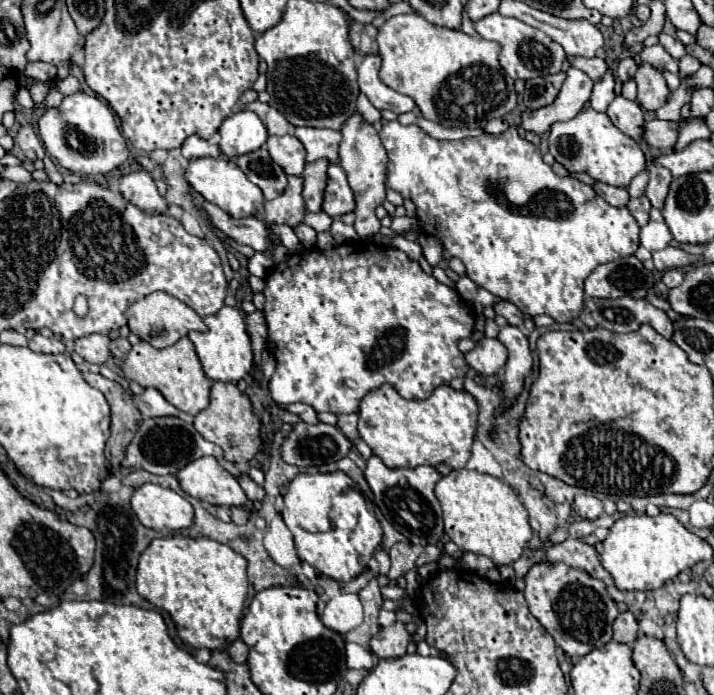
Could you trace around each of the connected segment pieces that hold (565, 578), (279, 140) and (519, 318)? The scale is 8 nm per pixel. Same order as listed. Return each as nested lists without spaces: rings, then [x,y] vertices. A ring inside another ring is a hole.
[[[537,563],[525,575],[525,599],[531,615],[537,617],[569,657],[583,657],[591,649],[611,641],[611,623],[619,611],[605,583],[589,573],[571,569],[563,563]]]
[[[293,135],[269,137],[267,139],[271,159],[283,167],[287,175],[301,175],[305,169],[305,149]]]
[[[499,301],[499,303],[495,303],[495,305],[493,305],[493,309],[495,309],[495,313],[497,313],[497,315],[505,317],[505,319],[507,319],[507,323],[523,327],[523,313],[521,313],[513,303],[509,303],[509,301]]]

